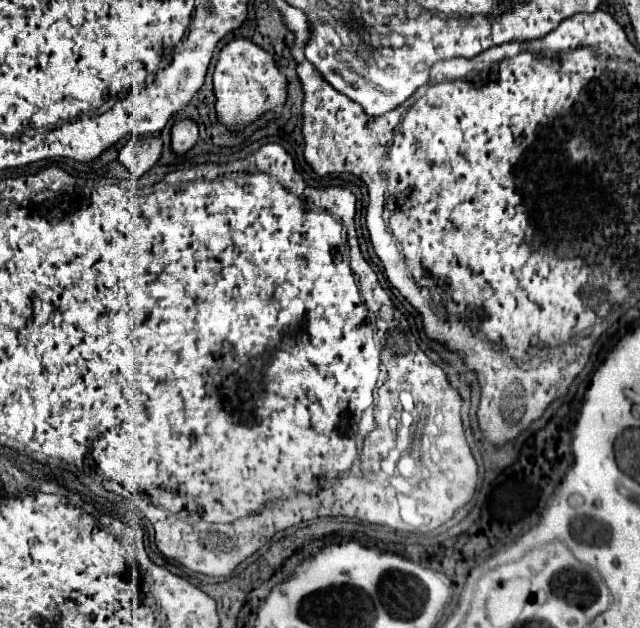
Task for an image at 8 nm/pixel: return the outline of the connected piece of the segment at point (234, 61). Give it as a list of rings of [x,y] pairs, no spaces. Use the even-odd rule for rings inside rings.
[[[247,38],[231,40],[219,54],[213,72],[217,120],[231,132],[241,132],[251,122],[287,102],[287,76],[279,72],[273,56]]]

